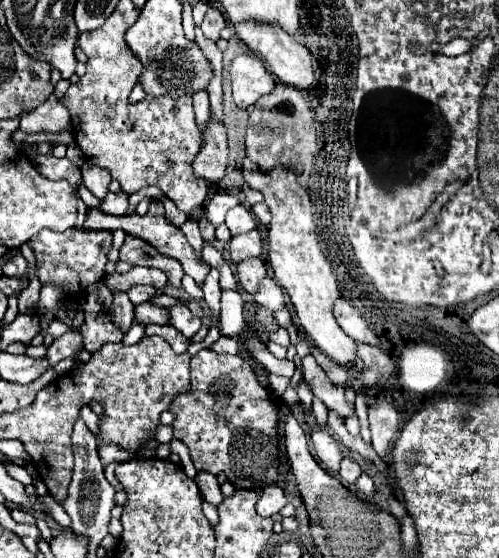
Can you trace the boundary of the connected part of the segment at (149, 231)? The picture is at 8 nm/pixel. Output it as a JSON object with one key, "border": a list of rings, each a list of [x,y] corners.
{"border":[[[152,200],[152,202],[150,202],[150,208],[148,208],[148,212],[146,212],[144,216],[138,216],[138,214],[110,216],[110,214],[104,214],[100,208],[88,208],[86,220],[84,220],[84,224],[82,224],[82,230],[112,230],[112,232],[114,232],[114,230],[118,230],[118,228],[122,228],[128,236],[136,236],[136,238],[148,242],[148,244],[154,246],[160,254],[170,256],[170,258],[176,258],[176,260],[182,264],[184,272],[186,272],[188,276],[192,276],[198,286],[204,284],[204,278],[206,278],[208,272],[210,272],[210,266],[208,266],[204,260],[200,260],[200,258],[196,256],[196,252],[194,252],[194,248],[188,244],[184,232],[182,232],[180,228],[172,226],[172,224],[166,220],[166,216],[164,216],[164,204],[162,204],[160,200]]]}

